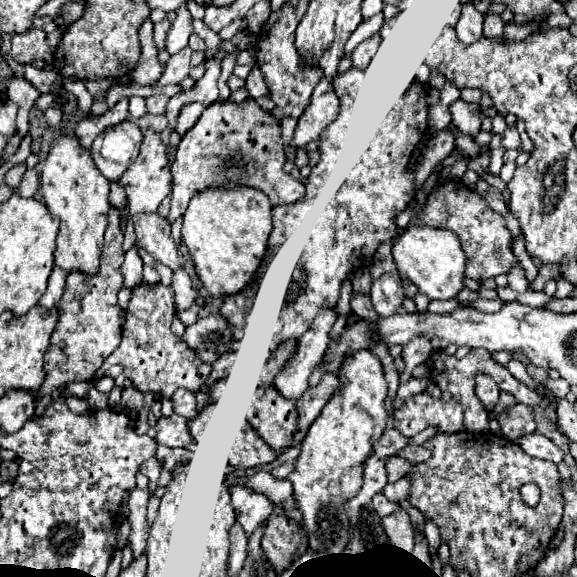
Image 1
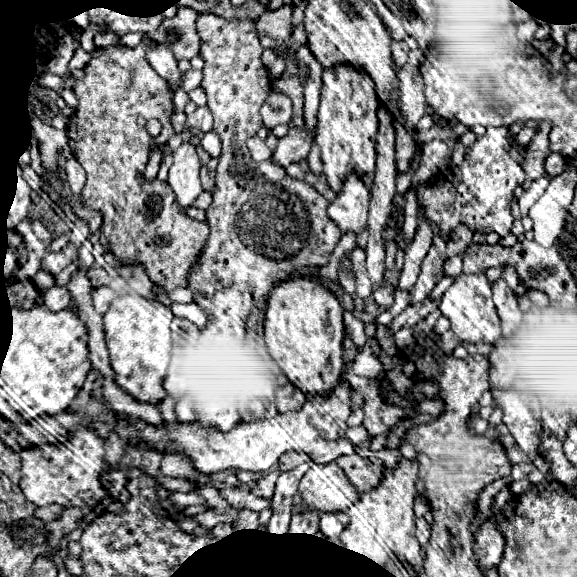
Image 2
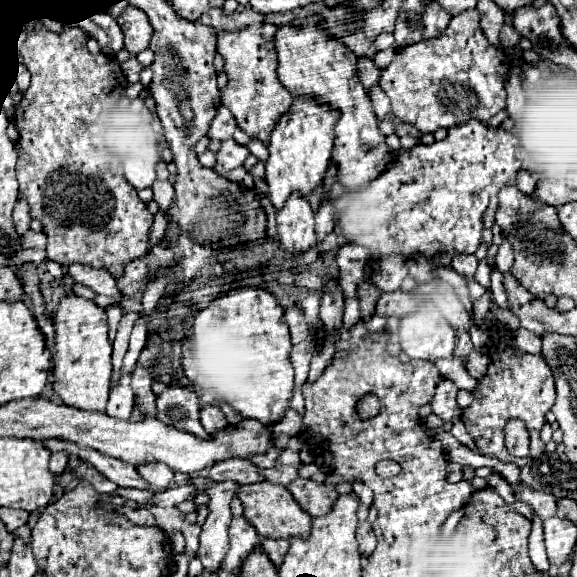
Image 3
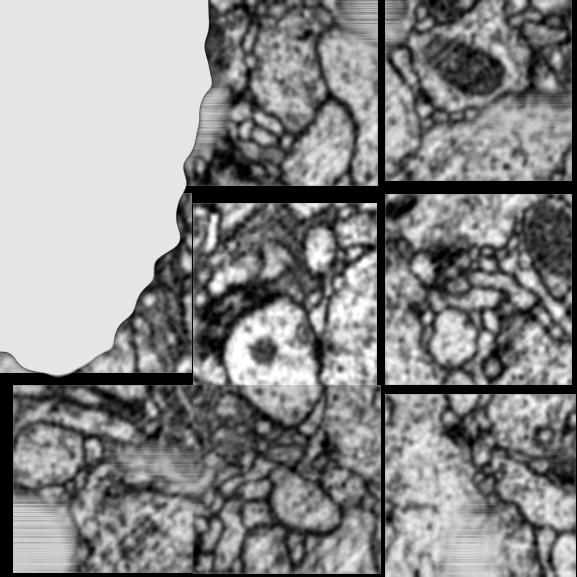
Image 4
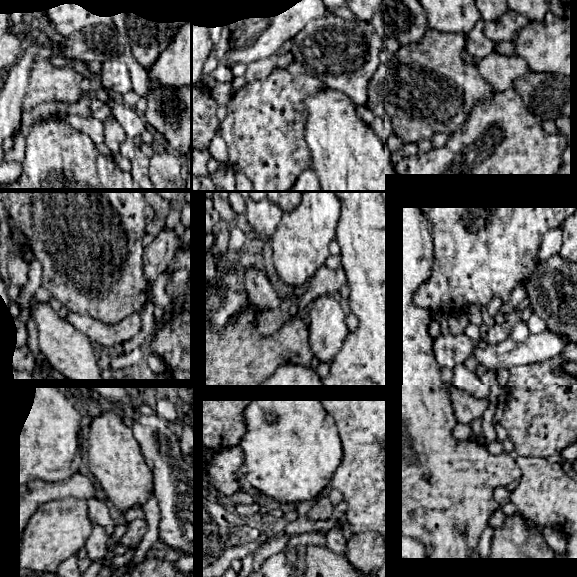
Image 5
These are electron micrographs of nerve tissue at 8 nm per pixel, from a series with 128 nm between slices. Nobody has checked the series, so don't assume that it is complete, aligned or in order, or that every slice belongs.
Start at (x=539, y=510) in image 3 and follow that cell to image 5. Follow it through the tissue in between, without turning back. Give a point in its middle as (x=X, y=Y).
(x=547, y=496)

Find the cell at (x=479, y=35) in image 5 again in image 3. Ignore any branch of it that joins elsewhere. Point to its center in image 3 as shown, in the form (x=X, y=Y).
(x=492, y=18)

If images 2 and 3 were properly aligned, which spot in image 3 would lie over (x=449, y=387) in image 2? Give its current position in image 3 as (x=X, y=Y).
(x=395, y=394)

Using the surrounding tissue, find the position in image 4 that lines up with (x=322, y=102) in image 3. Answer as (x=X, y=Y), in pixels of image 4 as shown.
(x=355, y=86)

